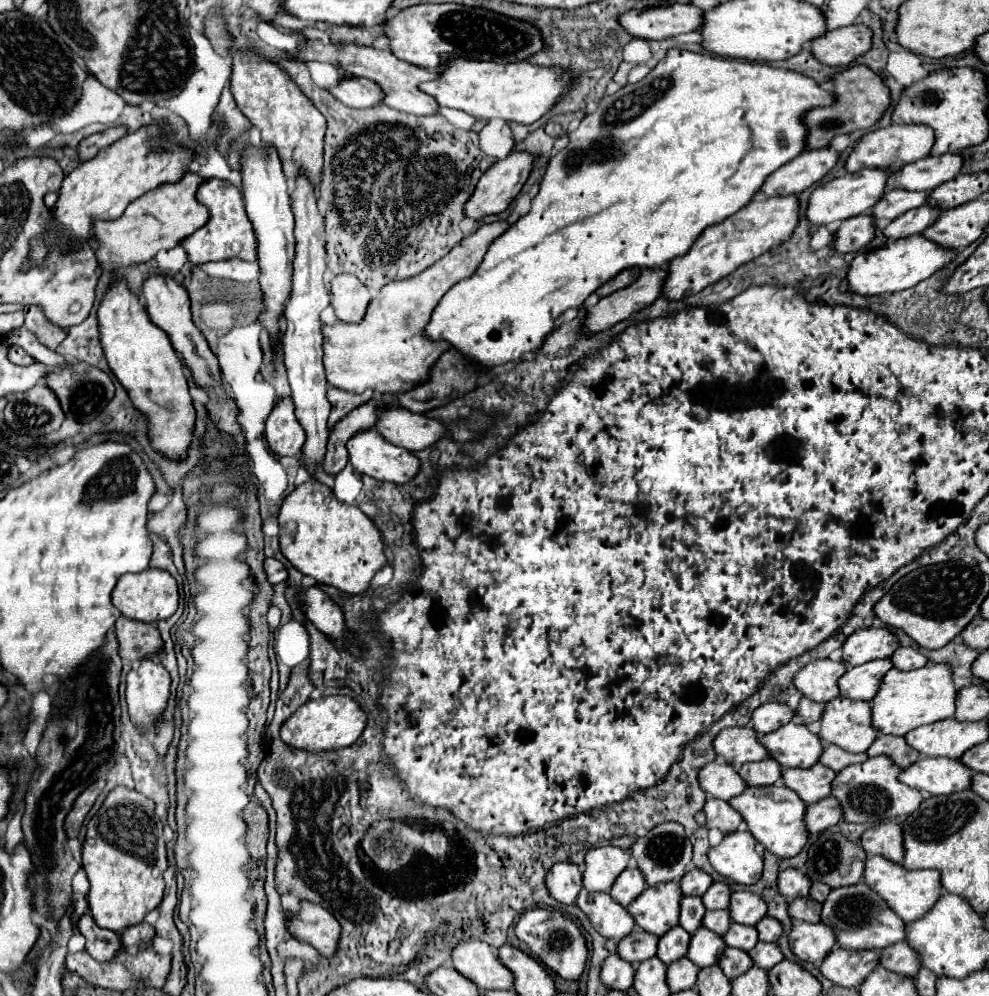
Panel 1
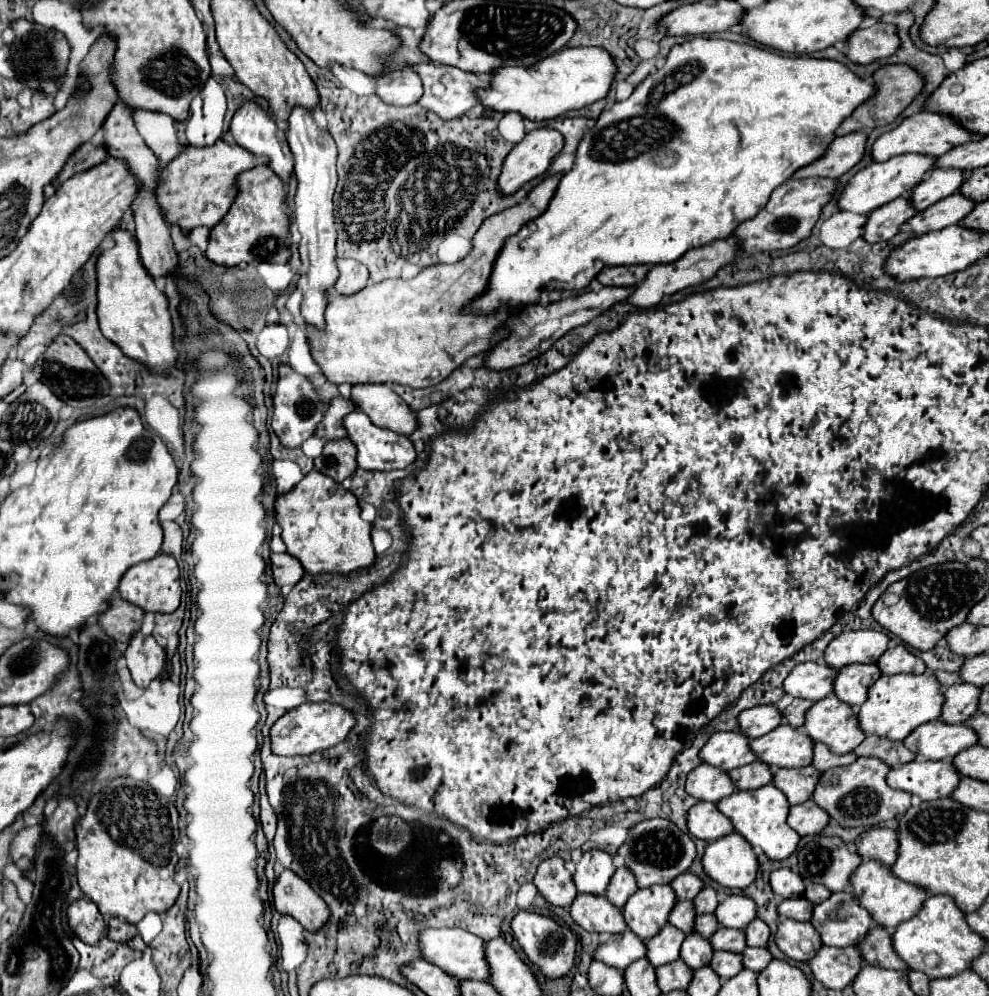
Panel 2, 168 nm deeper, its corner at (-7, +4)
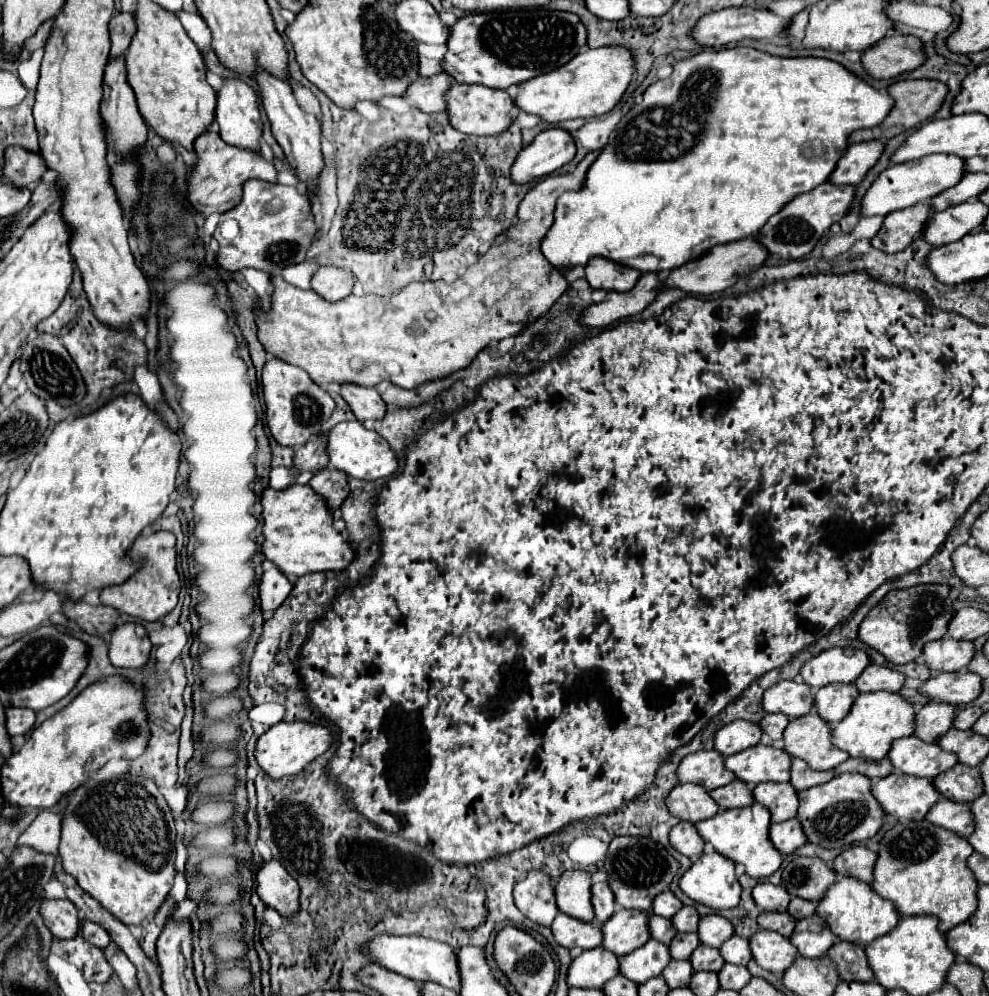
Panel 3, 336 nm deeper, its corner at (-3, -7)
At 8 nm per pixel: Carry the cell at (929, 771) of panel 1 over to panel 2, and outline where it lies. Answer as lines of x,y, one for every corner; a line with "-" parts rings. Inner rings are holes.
915,759
899,769
891,769
891,773
887,775
887,783
891,787
919,795
923,801
949,797
959,779
961,777
955,775
951,763
929,759

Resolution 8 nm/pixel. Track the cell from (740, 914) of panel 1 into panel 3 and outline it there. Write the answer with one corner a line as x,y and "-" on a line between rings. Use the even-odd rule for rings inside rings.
709,914
699,920
697,934
699,934
699,940
703,946
721,948
721,944
733,936
733,924
729,920
725,920
723,916

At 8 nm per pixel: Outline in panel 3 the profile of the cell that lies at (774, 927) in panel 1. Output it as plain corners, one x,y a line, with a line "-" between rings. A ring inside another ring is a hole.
731,936
727,938
727,942
723,942
723,946
719,948
721,956
725,962
729,964
737,964
737,966
747,966
747,962
751,960
751,950
745,938
739,936

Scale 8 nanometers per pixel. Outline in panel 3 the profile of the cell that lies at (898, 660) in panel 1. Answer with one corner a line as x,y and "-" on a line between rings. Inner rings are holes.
867,666
861,676
853,682
859,692
899,692
905,682
905,676
897,670
885,666

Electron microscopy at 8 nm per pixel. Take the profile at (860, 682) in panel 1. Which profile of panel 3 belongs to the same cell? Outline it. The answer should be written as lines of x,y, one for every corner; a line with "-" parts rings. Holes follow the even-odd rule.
829,684
815,692
815,710
817,714
831,726
841,722
847,712
851,710
851,704
857,698
857,688
853,684

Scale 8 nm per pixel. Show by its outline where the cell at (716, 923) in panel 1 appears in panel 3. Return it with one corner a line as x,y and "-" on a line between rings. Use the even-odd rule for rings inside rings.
695,932
691,934
675,934
675,938
669,944
669,954
673,960
689,960
691,952
699,946
699,936

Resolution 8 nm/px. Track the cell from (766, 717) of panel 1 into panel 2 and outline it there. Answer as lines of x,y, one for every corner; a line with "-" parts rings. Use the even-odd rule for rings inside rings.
777,705
771,707
751,707
739,713
739,725
741,733
755,739
761,735
771,733
775,727
779,727
783,721
783,713

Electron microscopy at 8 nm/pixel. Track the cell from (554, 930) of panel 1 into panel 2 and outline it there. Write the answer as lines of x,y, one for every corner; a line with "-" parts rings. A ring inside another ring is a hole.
519,911
511,921
511,929
515,933
515,939
523,947
525,955
529,957
529,963
537,967
545,977
557,979
573,969
579,937
567,925
559,925
549,915
539,915
535,911

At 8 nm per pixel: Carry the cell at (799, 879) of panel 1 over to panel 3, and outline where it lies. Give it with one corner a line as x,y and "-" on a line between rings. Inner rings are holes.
759,882
751,892
759,912
785,912
789,904
789,894
783,886
771,882

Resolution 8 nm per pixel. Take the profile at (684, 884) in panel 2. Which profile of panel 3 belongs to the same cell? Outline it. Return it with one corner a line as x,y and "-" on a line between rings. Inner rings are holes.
665,890
663,894
659,894
653,902
653,908
651,908
651,914
657,914
657,916
663,916
663,918
671,918
683,904
679,902
679,898
675,898
673,892

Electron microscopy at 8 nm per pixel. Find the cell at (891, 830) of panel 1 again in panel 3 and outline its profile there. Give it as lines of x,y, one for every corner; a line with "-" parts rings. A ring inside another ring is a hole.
851,846
847,850
843,850
835,862
833,862
833,870
841,876
851,876
857,878
861,882
871,882
873,880
873,864
877,860
877,854
871,852
865,846

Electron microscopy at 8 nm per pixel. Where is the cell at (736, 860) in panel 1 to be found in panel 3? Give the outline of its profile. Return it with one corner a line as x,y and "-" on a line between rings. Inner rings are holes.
707,850
679,878
679,888
691,900
711,908
727,910
739,904
741,886
735,876
735,864
721,854

